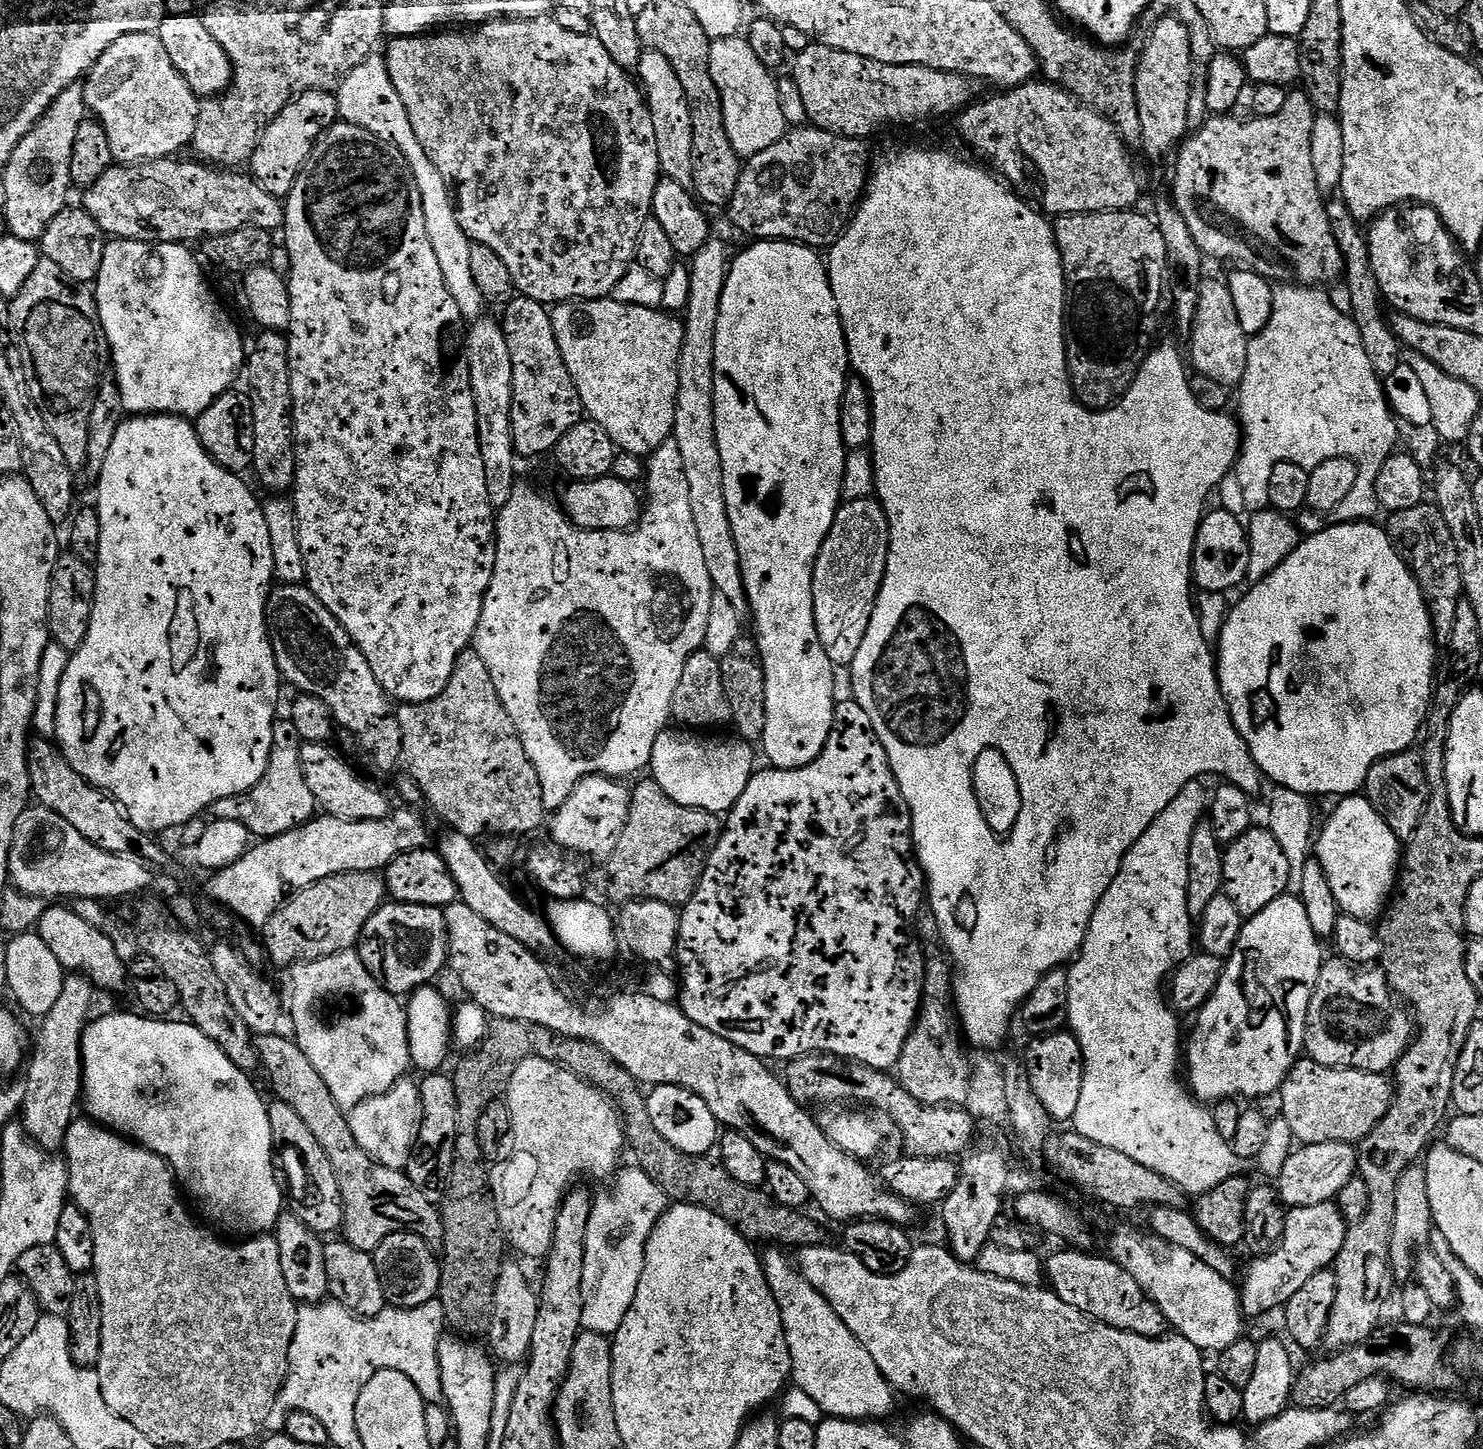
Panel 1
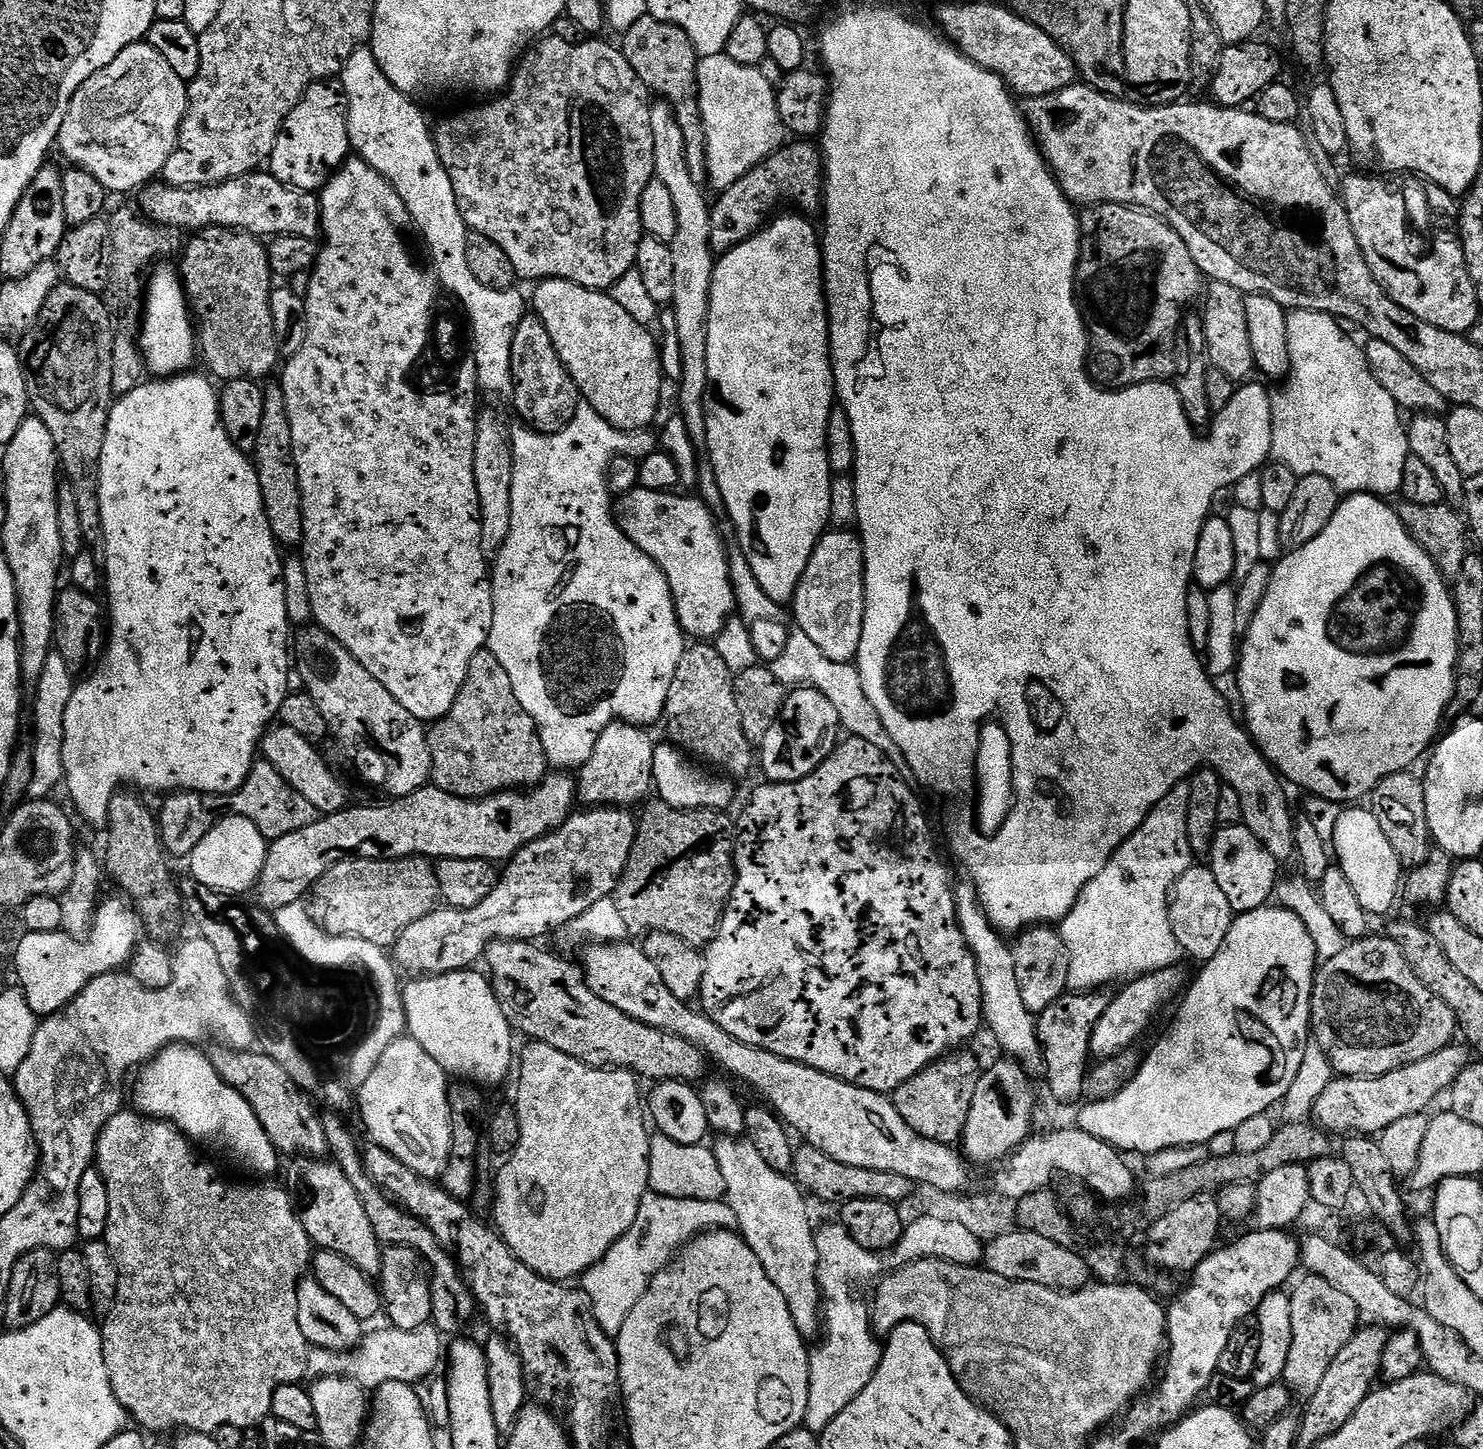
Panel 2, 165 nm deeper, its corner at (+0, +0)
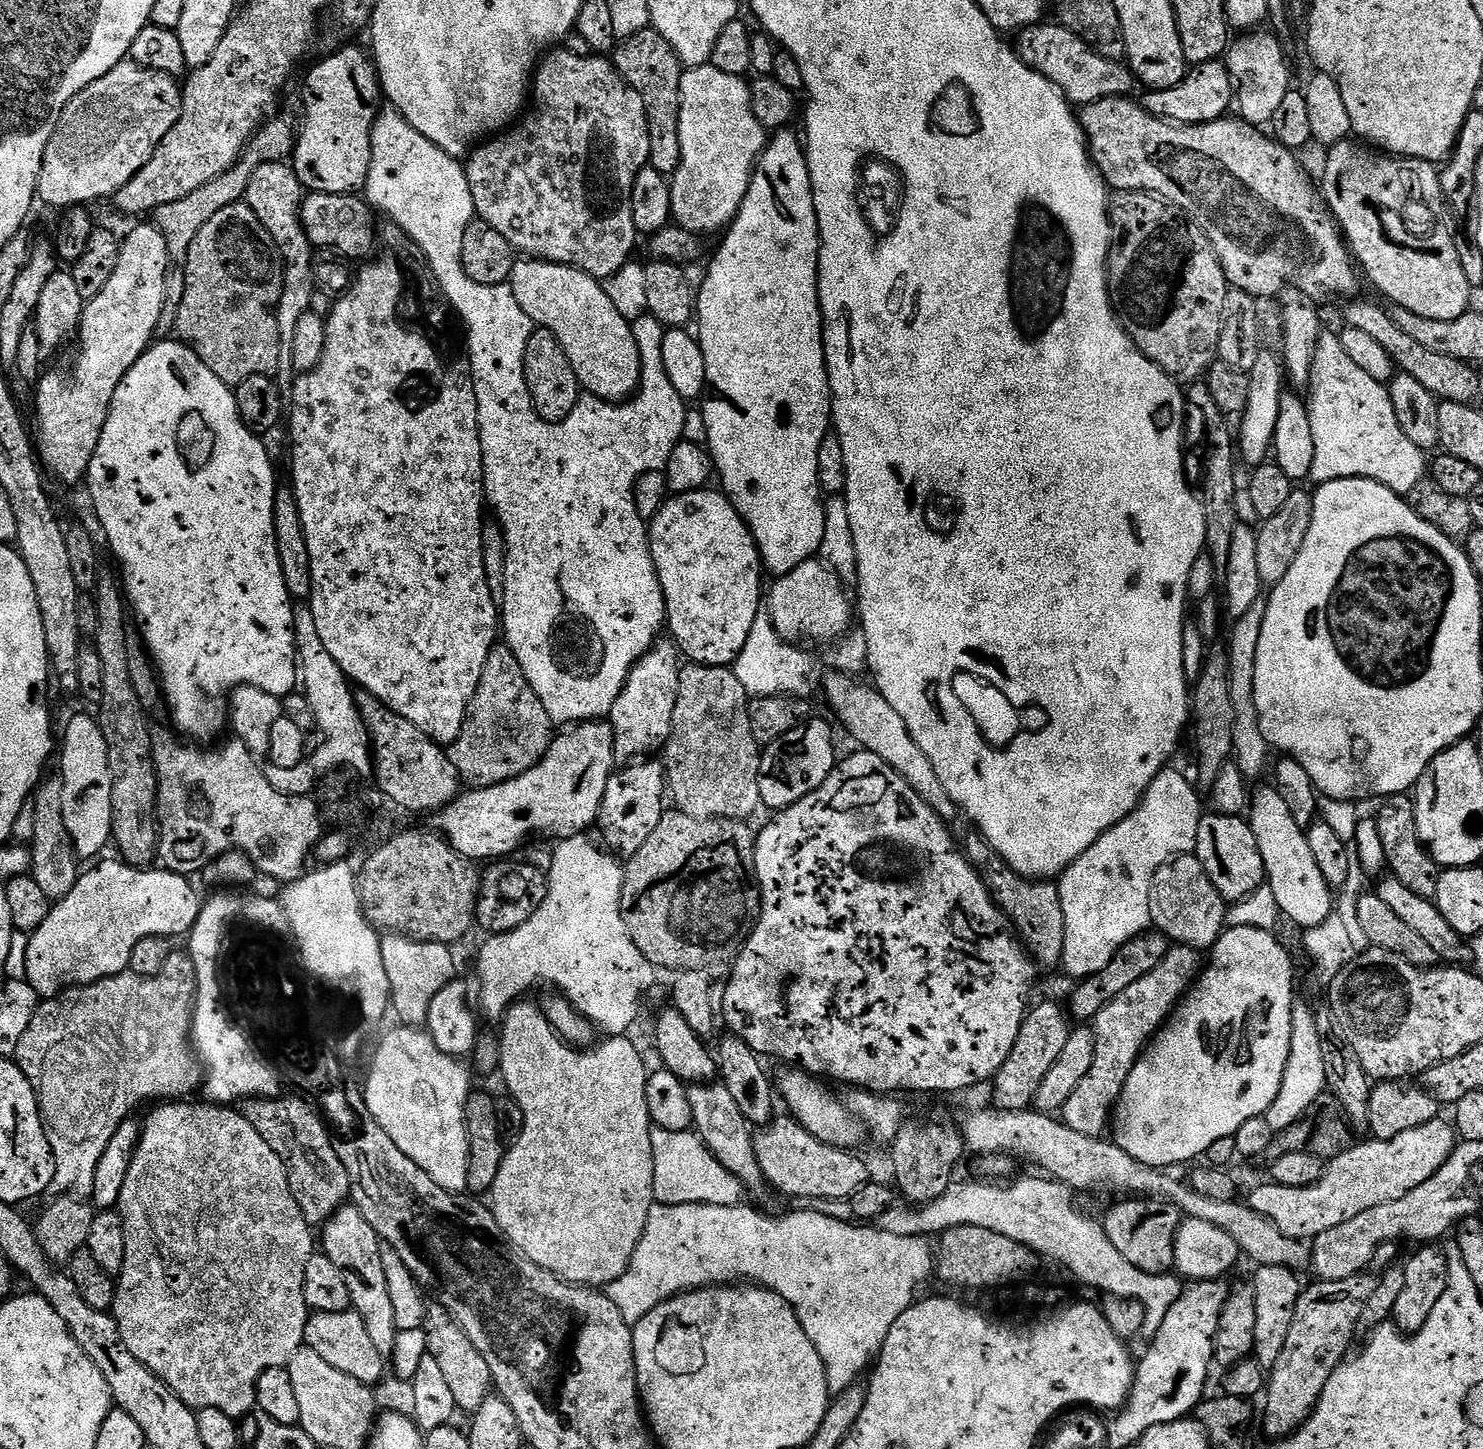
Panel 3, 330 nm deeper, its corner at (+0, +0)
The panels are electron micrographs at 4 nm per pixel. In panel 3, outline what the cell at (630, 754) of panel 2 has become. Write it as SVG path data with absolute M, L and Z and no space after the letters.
M660 638L630 670L624 689L618 694L610 713L617 761L632 762L659 753L667 744L674 722L674 702L678 702L681 667L682 657L675 643L671 639Z

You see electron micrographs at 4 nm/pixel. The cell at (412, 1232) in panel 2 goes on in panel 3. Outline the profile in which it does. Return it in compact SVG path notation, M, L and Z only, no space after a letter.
M438 1303L428 1304L423 1330L428 1343L427 1355L438 1362L439 1369L442 1370L443 1377L446 1378L447 1385L454 1394L457 1409L461 1413L464 1411L465 1414L476 1412L486 1402L486 1398L494 1392L490 1366L486 1366L486 1358L482 1358L478 1350L474 1350L474 1342L466 1338L462 1326L458 1326L455 1318Z

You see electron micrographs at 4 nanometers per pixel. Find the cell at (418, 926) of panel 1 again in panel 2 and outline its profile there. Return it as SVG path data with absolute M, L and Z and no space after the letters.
M592 806L587 810L573 811L568 821L561 826L561 828L557 828L555 832L549 832L548 835L538 838L534 842L530 842L525 848L516 852L516 855L513 856L511 860L507 861L505 868L508 869L506 869L505 872L503 869L503 871L499 873L496 881L496 888L490 890L490 894L486 894L486 898L482 898L482 902L478 902L478 906L474 906L473 908L438 906L430 914L426 914L426 918L418 918L418 922L406 926L406 930L402 930L402 934L397 938L394 945L394 960L398 965L399 971L401 973L409 972L407 975L412 978L441 976L442 974L450 974L451 972L463 972L471 969L473 965L475 965L472 963L474 963L479 956L481 959L481 957L485 955L489 944L492 944L496 940L526 940L529 942L536 942L541 939L539 936L546 935L551 928L560 928L560 930L567 929L570 921L578 919L586 910L590 910L594 906L594 902L602 902L603 900L609 899L609 897L615 893L618 882L622 878L622 874L628 865L630 850L636 841L638 820L635 815L632 817L630 813L631 811L629 811L628 808L614 808L611 806Z

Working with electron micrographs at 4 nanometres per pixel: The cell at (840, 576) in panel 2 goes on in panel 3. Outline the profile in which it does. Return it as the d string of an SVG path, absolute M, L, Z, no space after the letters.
M819 559L802 562L802 566L779 577L775 583L772 593L766 596L766 611L771 614L781 640L796 642L801 636L804 640L817 640L820 644L831 645L839 641L847 633L844 631L854 624L853 597L851 600L844 593L844 581L838 579L835 572Z

